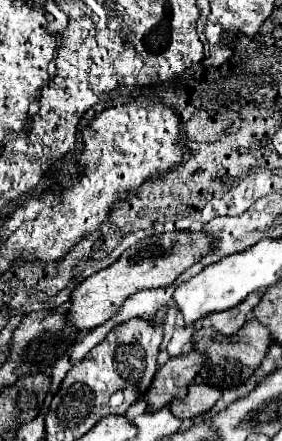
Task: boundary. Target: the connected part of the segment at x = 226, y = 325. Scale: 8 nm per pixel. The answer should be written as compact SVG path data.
M251 293L235 309L227 309L227 311L209 315L209 321L211 321L213 329L217 329L223 335L235 335L247 323L247 319L251 319L251 311L261 301L261 297L263 297L263 293Z

